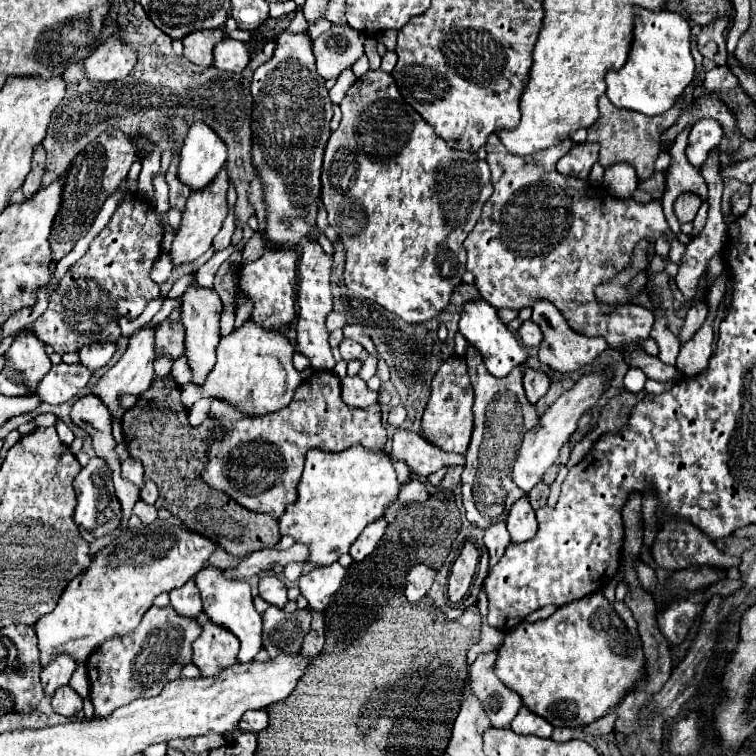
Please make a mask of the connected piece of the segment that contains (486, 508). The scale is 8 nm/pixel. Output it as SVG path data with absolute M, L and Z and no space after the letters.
M468 347L466 365L474 389L474 431L462 471L462 505L466 509L466 519L474 527L488 529L488 525L494 525L494 521L506 521L506 509L510 509L510 505L524 495L512 483L510 473L518 445L524 433L538 425L538 415L534 405L524 395L522 369L514 369L508 377L498 379L486 373L484 361L474 347Z

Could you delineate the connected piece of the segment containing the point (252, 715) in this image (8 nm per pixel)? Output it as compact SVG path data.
M250 711L250 713L244 713L240 723L238 723L238 729L240 731L248 731L248 733L258 733L262 729L268 727L268 713L266 711Z

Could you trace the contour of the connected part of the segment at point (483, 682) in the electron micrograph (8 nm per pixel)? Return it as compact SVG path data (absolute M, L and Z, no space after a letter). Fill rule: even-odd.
M496 651L482 653L474 665L470 667L472 675L472 691L484 705L486 715L490 717L492 725L508 727L516 717L522 701L520 695L508 689L494 673L494 663L498 659Z

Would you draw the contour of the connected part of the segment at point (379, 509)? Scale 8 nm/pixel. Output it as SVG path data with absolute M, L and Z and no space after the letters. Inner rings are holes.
M352 445L342 453L324 453L320 449L312 449L306 457L306 467L298 485L298 501L280 517L280 533L290 533L298 543L306 543L310 547L310 559L306 563L332 565L340 555L348 553L350 545L358 539L368 523L384 517L388 505L398 499L400 489L402 485L396 479L394 465L384 451L368 451L362 445Z

